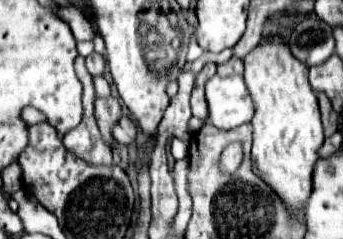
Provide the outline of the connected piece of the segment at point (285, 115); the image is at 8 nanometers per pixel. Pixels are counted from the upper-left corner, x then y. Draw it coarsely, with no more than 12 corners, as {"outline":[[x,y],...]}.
{"outline":[[280,37],[244,63],[254,173],[304,217],[324,143],[308,67]]}

